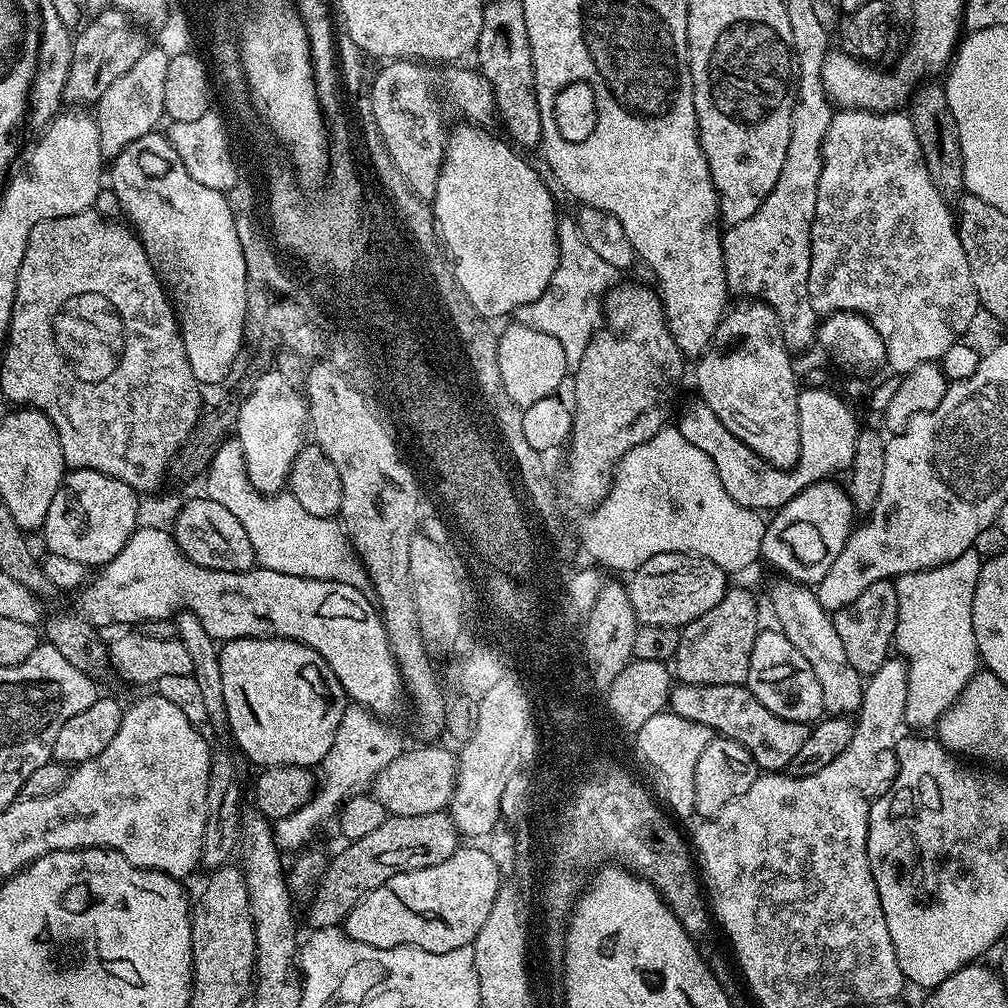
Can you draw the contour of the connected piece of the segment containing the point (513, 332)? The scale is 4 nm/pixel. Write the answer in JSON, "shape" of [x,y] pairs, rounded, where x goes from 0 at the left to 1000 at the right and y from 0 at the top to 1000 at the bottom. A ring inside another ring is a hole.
{"shape":[[[519,319],[506,322],[501,329],[495,330],[495,335],[494,362],[498,366],[498,379],[504,382],[504,389],[508,389],[513,403],[525,405],[537,395],[551,393],[557,388],[556,380],[564,376],[565,362],[562,359],[562,351],[558,351],[554,335],[546,335],[546,331]]]}

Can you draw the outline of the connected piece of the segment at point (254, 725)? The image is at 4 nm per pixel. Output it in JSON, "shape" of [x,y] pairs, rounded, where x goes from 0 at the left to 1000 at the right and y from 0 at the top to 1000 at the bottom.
{"shape":[[[241,631],[235,635],[224,635],[217,640],[218,659],[220,667],[221,691],[224,696],[224,708],[226,716],[225,725],[230,725],[230,730],[234,733],[236,741],[242,745],[242,750],[246,754],[251,754],[258,762],[271,762],[272,760],[296,760],[297,762],[310,762],[316,759],[324,750],[327,740],[331,739],[331,728],[335,725],[335,718],[339,714],[339,708],[343,699],[341,682],[335,677],[331,665],[308,641],[304,641],[295,635],[281,635],[279,631]]]}

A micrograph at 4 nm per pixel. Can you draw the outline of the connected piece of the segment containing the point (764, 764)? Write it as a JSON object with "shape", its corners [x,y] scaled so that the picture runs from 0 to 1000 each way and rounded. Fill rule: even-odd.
{"shape":[[[672,678],[663,688],[662,701],[677,712],[685,712],[685,716],[696,716],[696,720],[700,720],[707,728],[719,730],[736,740],[740,740],[740,744],[744,744],[744,748],[748,752],[751,763],[762,768],[770,768],[781,763],[782,757],[788,752],[788,748],[792,748],[796,736],[800,736],[804,725],[803,719],[796,716],[784,716],[780,712],[760,704],[760,700],[756,700],[756,696],[752,696],[752,692],[748,692],[746,686],[738,679]]]}

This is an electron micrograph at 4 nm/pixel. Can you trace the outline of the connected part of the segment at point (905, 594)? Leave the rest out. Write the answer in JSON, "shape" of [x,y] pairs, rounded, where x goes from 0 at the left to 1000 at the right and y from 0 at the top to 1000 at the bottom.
{"shape":[[[961,546],[934,563],[922,563],[919,567],[896,567],[888,572],[891,617],[887,643],[894,647],[890,648],[901,660],[897,718],[905,721],[902,723],[924,723],[970,666],[968,634],[964,628],[964,602],[973,559],[974,552],[968,546]]]}

